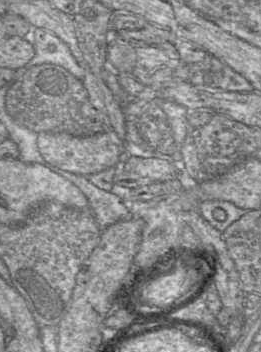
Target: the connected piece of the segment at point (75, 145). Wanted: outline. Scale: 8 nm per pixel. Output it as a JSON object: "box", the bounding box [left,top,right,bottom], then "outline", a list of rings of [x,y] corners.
{"box":[37,131,125,175],"outline":[[[42,131],[37,137],[42,157],[59,169],[80,175],[91,175],[116,166],[125,156],[125,142],[114,133],[97,133],[90,136],[74,136],[65,132]]]}

